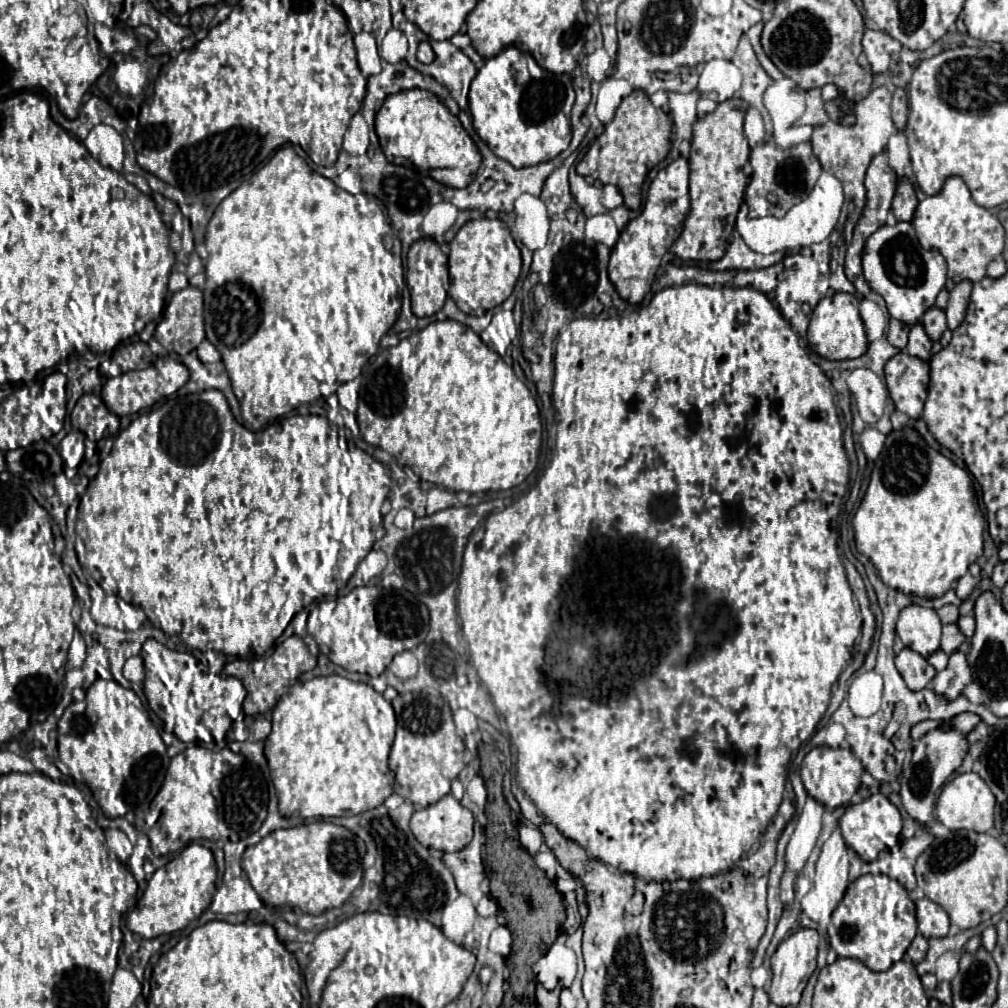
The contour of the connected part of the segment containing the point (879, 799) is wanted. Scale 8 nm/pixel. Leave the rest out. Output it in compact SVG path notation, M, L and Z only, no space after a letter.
M874 793L868 799L848 805L846 813L840 819L840 831L846 839L846 843L864 859L872 861L878 857L882 849L891 848L899 844L899 836L902 831L902 817L894 803L884 793Z

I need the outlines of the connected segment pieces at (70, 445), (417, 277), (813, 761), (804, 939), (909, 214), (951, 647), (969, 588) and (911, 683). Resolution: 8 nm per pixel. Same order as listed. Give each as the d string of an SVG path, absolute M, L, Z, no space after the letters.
M80 431L69 432L58 446L58 452L65 467L78 468L84 459L85 440L87 437Z
M422 237L410 245L406 257L406 285L410 287L412 313L416 317L432 317L442 309L446 301L446 291L450 287L448 257L442 253L440 245L434 239Z
M826 745L814 747L812 751L806 753L806 757L802 759L802 765L800 765L800 777L802 777L802 783L808 791L808 795L818 799L826 807L832 807L832 809L842 807L852 799L852 795L860 787L862 773L864 773L864 767L862 767L860 759L848 747L846 749L844 747L832 749Z
M798 927L794 929L770 957L770 967L772 967L772 987L770 987L770 1001L776 1003L776 1007L790 1007L798 1005L800 995L810 979L810 975L816 969L816 953L818 953L818 931L810 927Z
M900 177L898 185L896 185L894 201L892 201L892 211L894 211L896 219L898 221L912 221L916 205L918 205L918 197L916 197L914 187L910 185L910 181L906 177Z
M944 625L942 627L942 643L940 643L940 649L946 653L946 655L952 655L964 641L964 635L960 633L958 625Z
M972 563L968 567L968 573L958 579L958 583L956 583L956 595L960 599L968 599L970 593L974 591L974 587L978 585L978 581L980 581L980 567L976 563Z
M904 647L896 655L896 669L900 671L902 679L912 691L920 691L928 687L930 679L936 675L934 667L922 655L918 655L916 651L910 651L908 647Z

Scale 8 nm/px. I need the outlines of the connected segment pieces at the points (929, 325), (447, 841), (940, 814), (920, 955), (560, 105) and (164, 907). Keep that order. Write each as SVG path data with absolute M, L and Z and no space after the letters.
M934 305L934 307L930 307L930 311L926 311L926 315L922 317L922 325L924 325L928 337L930 337L932 341L938 341L940 335L946 331L946 313Z
M452 795L442 797L438 803L414 811L410 829L424 845L444 853L454 853L466 847L472 839L474 817Z
M972 771L960 773L942 787L942 793L938 795L938 801L936 801L936 817L944 827L952 831L968 829L976 833L986 833L988 829L994 827L994 805L996 805L996 799L980 775Z
M918 933L914 937L914 941L910 943L910 947L908 947L906 953L912 957L912 963L920 963L926 957L926 951L928 951L928 939Z
M508 47L496 57L486 59L484 67L478 69L474 83L470 85L468 107L476 133L496 157L508 161L512 167L530 167L542 161L550 161L558 153L568 149L571 127L566 117L570 115L570 109L574 105L574 89L570 75L544 71L530 57L530 81L526 85L518 85L514 81L516 73L512 65L518 59L520 51L516 47Z
M190 843L180 855L176 855L168 865L159 868L148 881L147 888L138 899L136 907L128 913L126 925L130 931L144 939L152 939L164 933L174 933L184 929L192 919L200 917L208 909L210 899L216 891L216 863L208 847L200 843Z

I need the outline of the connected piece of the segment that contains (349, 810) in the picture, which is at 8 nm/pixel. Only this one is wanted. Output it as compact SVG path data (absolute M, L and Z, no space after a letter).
M328 675L292 685L272 711L272 733L264 743L270 777L280 801L280 815L290 817L292 813L298 813L302 819L348 817L380 807L384 799L392 795L394 775L388 767L388 753L394 741L394 729L396 715L392 705L388 701L384 703L384 697L368 683Z

